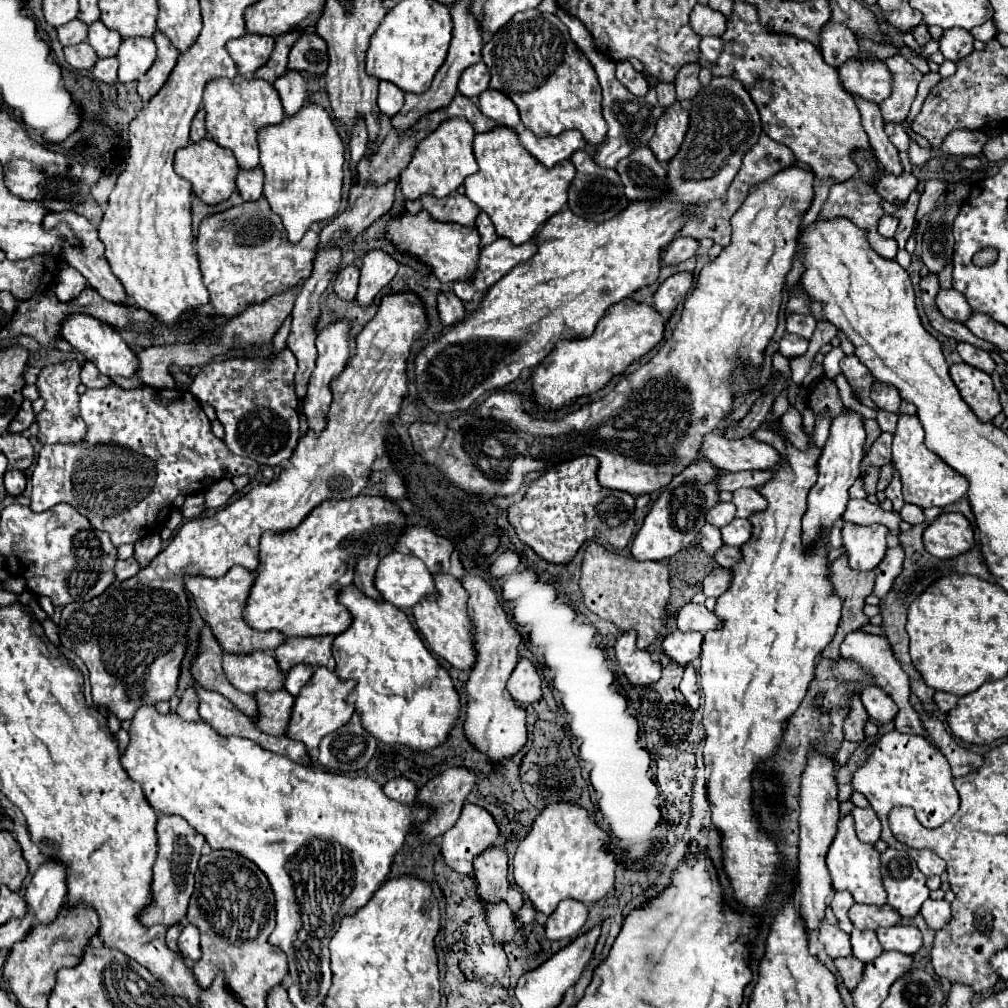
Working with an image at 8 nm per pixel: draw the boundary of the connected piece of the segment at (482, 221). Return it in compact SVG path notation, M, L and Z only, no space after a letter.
M479 212L475 226L477 226L477 232L479 232L479 236L481 236L481 246L487 246L487 244L491 244L491 242L497 240L493 222L489 220L489 216L487 216L485 212Z

